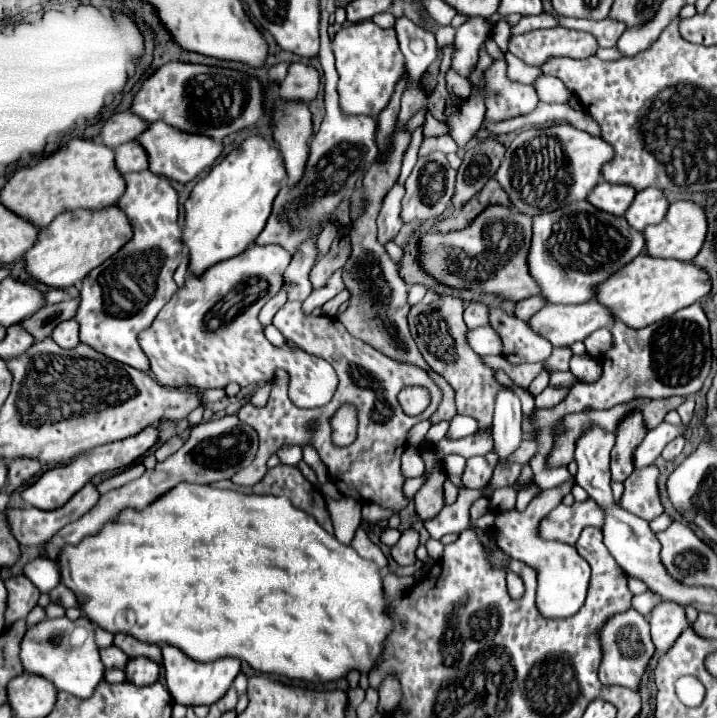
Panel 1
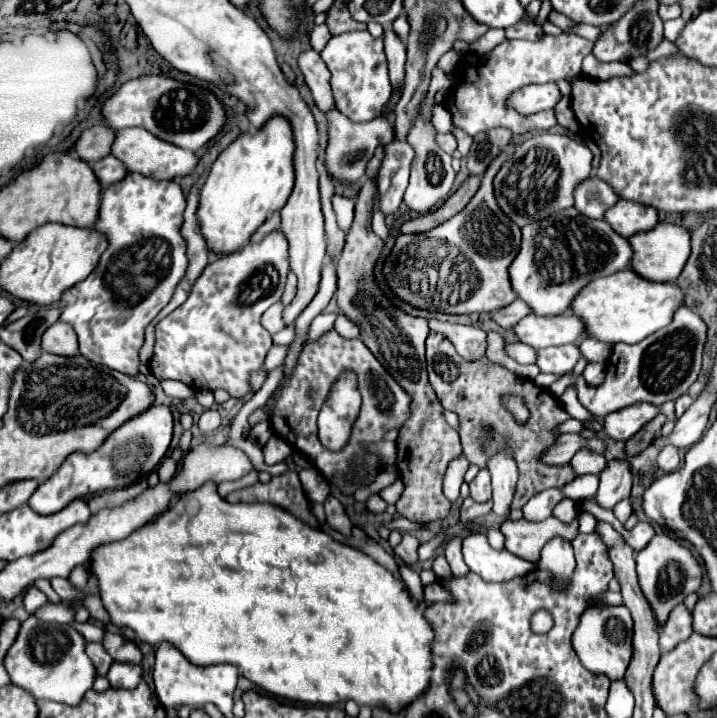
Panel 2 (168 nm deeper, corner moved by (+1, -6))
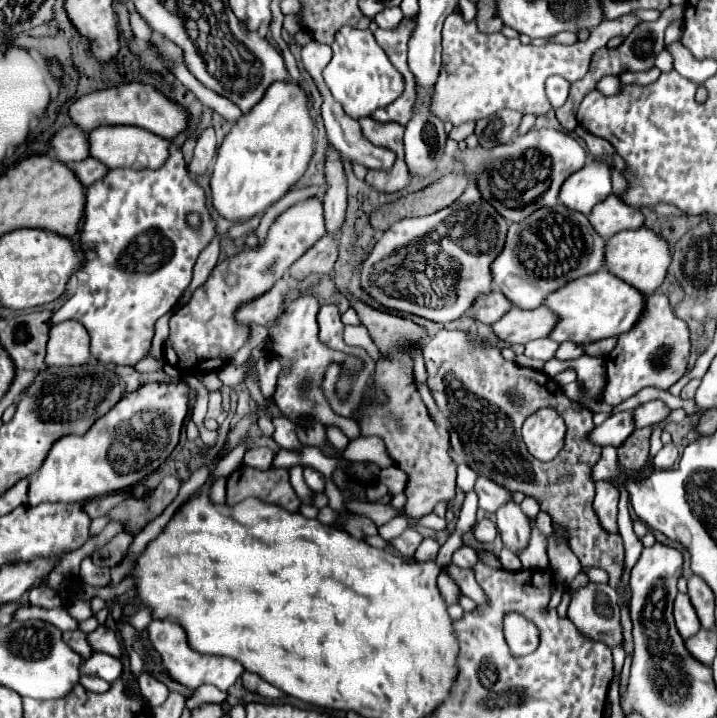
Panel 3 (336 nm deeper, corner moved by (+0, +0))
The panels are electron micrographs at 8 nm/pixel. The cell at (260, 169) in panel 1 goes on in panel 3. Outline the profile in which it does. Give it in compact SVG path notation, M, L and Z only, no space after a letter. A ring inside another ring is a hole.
M277 82L265 92L263 100L249 112L243 114L231 132L225 136L219 146L219 154L215 158L213 174L211 174L211 202L219 216L231 222L247 222L253 216L263 214L271 204L275 204L283 194L291 190L291 186L303 176L307 164L313 156L313 132L315 122L311 118L311 98L303 88L295 82Z

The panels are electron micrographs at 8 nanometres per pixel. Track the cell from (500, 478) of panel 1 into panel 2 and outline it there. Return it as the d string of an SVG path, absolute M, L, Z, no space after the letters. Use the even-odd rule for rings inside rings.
M470 496L464 498L462 502L462 508L460 508L460 522L472 522L480 516L486 516L492 508L492 502L484 502L484 504L478 504L474 502Z

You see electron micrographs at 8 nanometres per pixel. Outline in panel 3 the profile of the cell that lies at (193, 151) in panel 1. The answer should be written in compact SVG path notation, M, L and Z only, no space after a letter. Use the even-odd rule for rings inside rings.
M135 126L95 128L95 132L89 132L89 144L91 144L91 156L107 164L109 168L135 168L135 170L161 168L167 162L169 148L171 148L169 140L163 140L153 132L143 132L143 128L135 128Z

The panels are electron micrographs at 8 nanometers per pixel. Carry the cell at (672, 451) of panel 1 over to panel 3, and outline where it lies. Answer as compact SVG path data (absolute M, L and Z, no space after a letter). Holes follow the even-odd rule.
M667 444L667 446L663 446L663 448L655 454L653 464L655 464L655 468L667 470L667 468L671 468L671 466L677 462L677 458L679 458L679 452L677 452L675 444Z

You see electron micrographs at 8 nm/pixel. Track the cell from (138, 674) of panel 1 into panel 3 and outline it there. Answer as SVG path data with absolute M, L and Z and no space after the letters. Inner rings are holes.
M93 652L89 660L83 662L83 674L87 676L99 676L103 680L107 680L109 684L119 680L123 674L123 664L119 658L115 656L107 656L103 652Z

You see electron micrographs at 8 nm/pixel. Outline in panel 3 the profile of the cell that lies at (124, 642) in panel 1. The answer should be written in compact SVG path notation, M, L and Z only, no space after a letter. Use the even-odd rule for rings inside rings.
M99 626L95 632L87 634L87 640L91 644L91 648L95 652L105 652L111 656L121 656L121 642L117 638L117 632L107 628L107 626Z

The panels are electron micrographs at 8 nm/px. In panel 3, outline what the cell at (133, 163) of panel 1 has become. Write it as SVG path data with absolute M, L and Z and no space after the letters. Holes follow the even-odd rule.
M87 158L87 160L81 160L79 164L73 164L73 170L85 186L91 186L93 182L101 180L109 172L109 168L95 158Z

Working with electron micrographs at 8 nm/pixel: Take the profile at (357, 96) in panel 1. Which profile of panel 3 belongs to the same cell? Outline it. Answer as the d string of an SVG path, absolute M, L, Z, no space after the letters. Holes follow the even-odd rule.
M343 26L335 34L335 42L331 44L333 58L323 70L323 78L331 88L337 102L341 102L343 110L359 120L363 116L371 116L375 110L391 104L399 92L403 92L403 78L389 62L383 48L377 44L371 30L357 30L351 26Z

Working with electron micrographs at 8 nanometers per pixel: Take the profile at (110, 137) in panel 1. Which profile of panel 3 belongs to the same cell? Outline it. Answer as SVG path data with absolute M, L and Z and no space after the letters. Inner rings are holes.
M71 124L67 128L61 128L53 136L51 146L53 146L55 156L61 162L65 162L65 164L73 164L73 162L81 162L81 160L89 158L89 138L87 138L87 132L83 132L75 124Z

